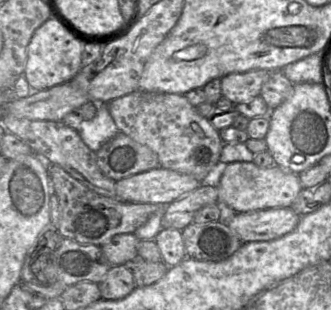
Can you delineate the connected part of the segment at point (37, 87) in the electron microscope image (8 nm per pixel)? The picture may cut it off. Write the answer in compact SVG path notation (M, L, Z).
M50 17L34 33L27 46L24 76L32 91L42 91L71 81L82 68L84 45L59 21Z

